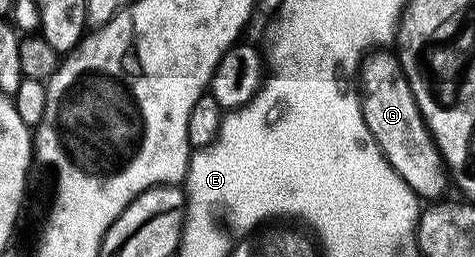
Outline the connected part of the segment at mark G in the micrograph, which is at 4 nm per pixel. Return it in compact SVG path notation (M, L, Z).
M387 48L368 53L357 75L357 82L361 87L363 119L373 140L387 158L387 163L403 177L405 184L409 184L411 191L419 195L420 199L442 199L439 197L446 192L447 182L449 186L449 171L443 164L435 138L417 108L413 88L409 88L409 80L403 74L398 57Z

